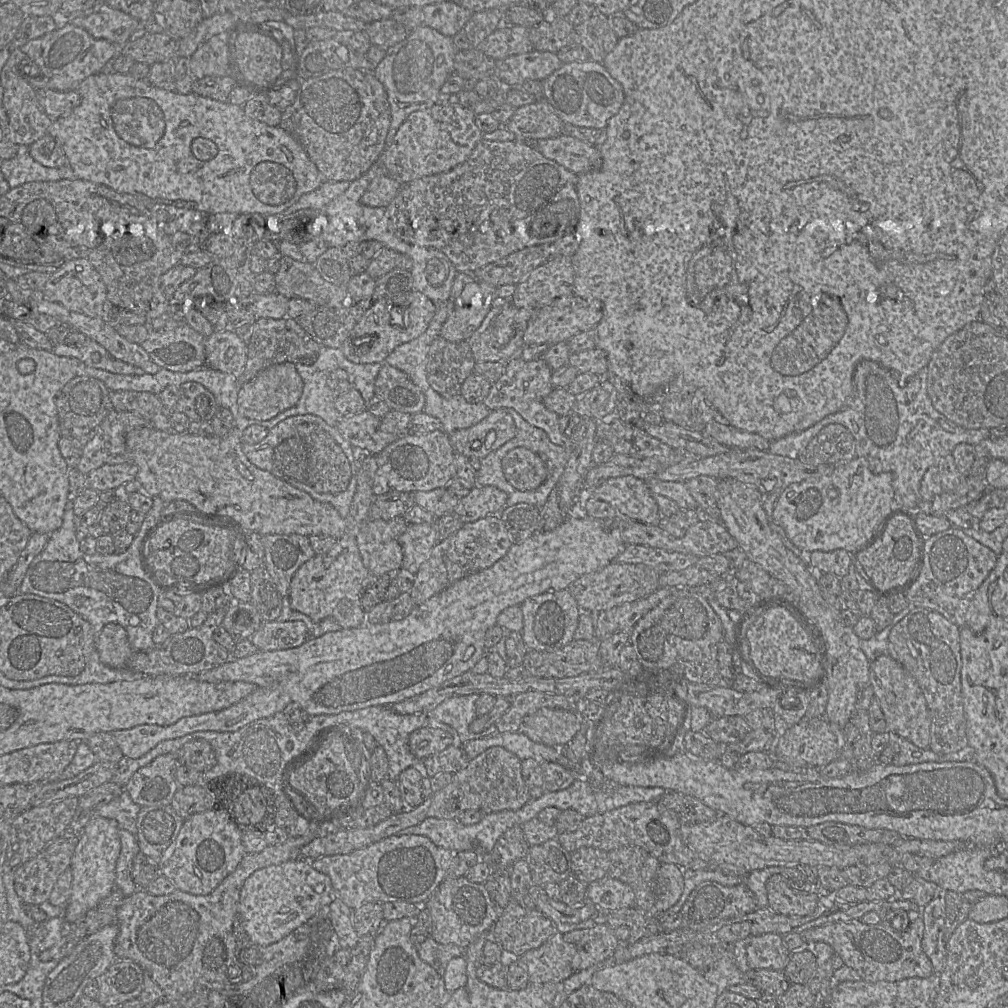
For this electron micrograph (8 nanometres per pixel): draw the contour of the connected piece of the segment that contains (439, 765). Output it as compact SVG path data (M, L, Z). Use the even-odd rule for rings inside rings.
M428 717L427 726L439 728L451 733L453 736L453 745L449 746L442 752L420 760L424 766L424 771L429 778L438 773L449 772L455 774L465 768L470 758L465 753L463 747L458 744L458 735L450 726L441 723L433 717Z

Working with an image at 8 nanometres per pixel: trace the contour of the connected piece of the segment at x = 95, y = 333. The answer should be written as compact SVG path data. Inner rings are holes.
M33 290L32 295L30 296L28 307L31 310L54 317L58 321L58 323L67 325L71 330L81 332L89 339L94 340L95 342L103 346L112 357L128 364L131 364L133 366L139 367L145 373L155 374L161 369L157 364L155 364L151 360L150 356L141 347L141 345L130 342L124 337L122 337L120 334L117 333L114 327L104 322L100 317L92 317L68 310L59 303L47 300L43 296L42 291L39 290Z

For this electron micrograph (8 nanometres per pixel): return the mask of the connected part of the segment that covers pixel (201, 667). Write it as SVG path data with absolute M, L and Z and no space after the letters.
M220 608L208 614L201 626L172 634L161 647L147 651L133 650L129 644L127 631L119 624L108 623L95 635L95 649L99 660L112 668L128 669L135 674L147 676L195 676L226 663L231 657L230 653L213 639L213 633L222 625L227 608Z

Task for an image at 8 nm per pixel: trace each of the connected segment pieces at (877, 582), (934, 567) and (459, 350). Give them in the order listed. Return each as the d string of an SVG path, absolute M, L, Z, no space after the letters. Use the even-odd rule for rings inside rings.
M905 515L894 516L883 535L855 553L855 557L864 568L876 593L887 593L907 584L919 561L919 544L910 519Z
M952 526L946 531L924 537L923 567L912 587L905 593L911 605L936 611L962 627L967 610L980 586L997 562L988 547Z
M438 335L431 343L428 353L427 378L431 387L445 398L461 392L464 381L473 372L476 361L468 341L450 342Z

